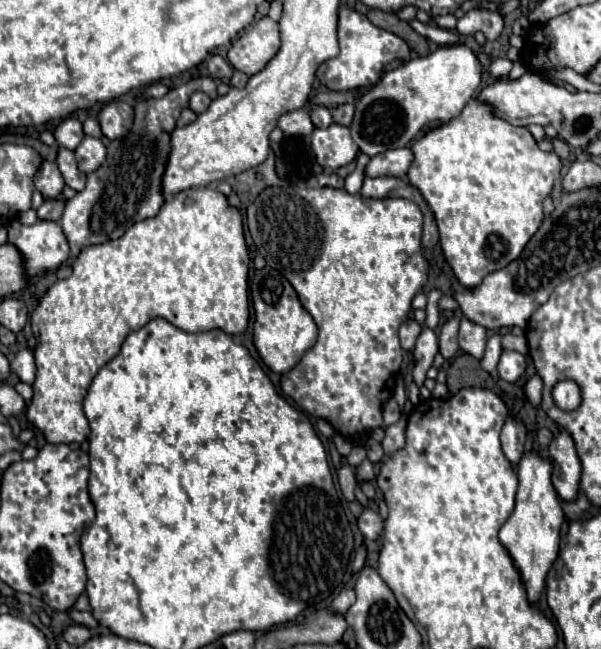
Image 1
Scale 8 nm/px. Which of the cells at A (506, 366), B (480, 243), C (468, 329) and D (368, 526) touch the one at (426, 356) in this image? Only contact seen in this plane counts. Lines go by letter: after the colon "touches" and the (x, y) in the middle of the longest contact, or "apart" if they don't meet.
A: apart
B: apart
C: apart
D: apart

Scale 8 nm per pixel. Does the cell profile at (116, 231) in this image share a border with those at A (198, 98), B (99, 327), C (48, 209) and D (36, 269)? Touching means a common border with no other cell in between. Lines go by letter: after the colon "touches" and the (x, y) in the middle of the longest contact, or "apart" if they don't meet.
A: touches (198, 91)
B: touches (126, 229)
C: touches (62, 211)
D: touches (65, 237)

